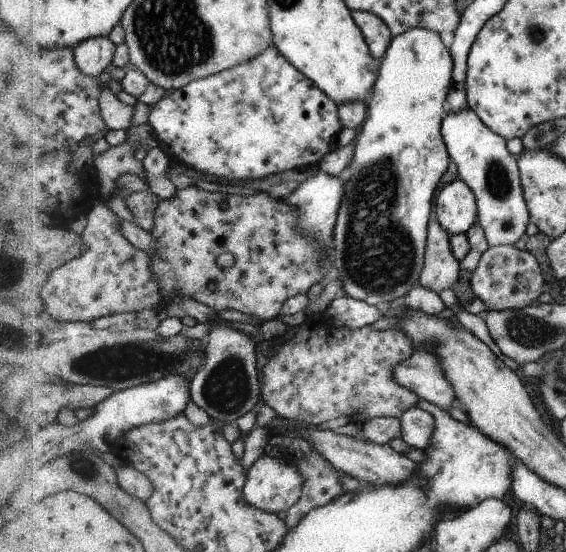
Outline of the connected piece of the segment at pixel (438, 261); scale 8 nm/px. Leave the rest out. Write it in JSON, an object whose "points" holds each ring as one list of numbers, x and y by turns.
{"points":[[432,219,428,227,427,263,423,266,418,285,440,294,451,288,460,278,460,261,451,246,451,236]]}

